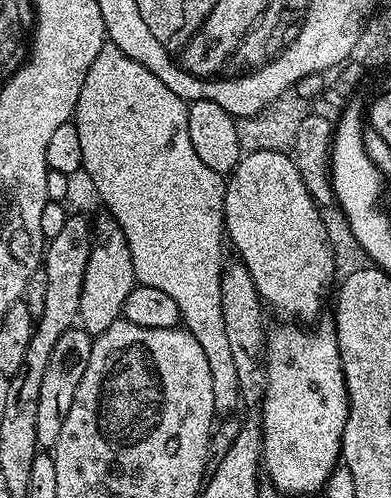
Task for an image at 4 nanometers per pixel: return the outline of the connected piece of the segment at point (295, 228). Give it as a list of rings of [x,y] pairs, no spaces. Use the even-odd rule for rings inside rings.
[[[259,150],[242,155],[225,186],[224,235],[241,255],[238,256],[240,263],[247,266],[262,301],[270,309],[273,307],[281,318],[305,322],[301,320],[316,321],[322,315],[325,287],[335,280],[335,258],[324,230],[322,209],[313,201],[311,194],[307,194],[307,186],[303,186],[303,178],[299,178],[299,170],[290,153]]]

